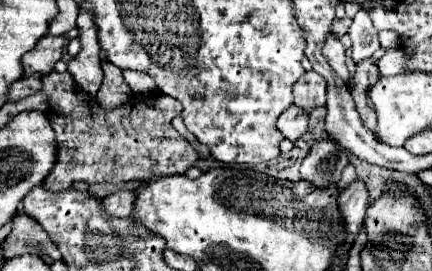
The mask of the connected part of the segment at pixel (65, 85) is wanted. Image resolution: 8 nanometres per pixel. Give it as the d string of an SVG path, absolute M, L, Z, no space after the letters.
M50 72L42 78L42 92L50 98L50 122L56 132L58 140L58 160L50 176L44 180L46 190L62 192L70 188L74 182L112 182L112 184L126 184L126 182L148 182L150 178L160 176L174 176L184 174L196 160L198 154L190 146L188 140L184 140L174 128L172 118L182 112L182 104L166 94L156 94L152 98L138 98L132 96L130 102L116 110L102 110L94 96L82 92L76 88L70 72Z

